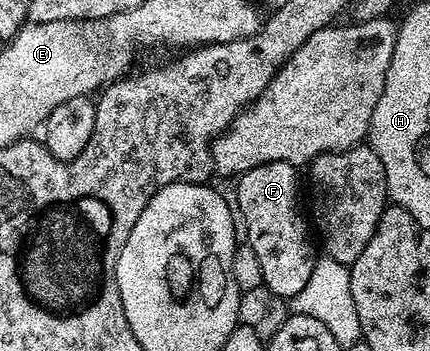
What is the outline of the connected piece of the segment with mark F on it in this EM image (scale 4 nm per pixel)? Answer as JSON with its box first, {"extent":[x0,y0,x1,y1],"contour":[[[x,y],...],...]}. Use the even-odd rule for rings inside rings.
{"extent":[235,161,317,299],"contour":[[[284,161],[265,163],[242,174],[235,189],[239,200],[237,213],[242,228],[243,225],[247,228],[245,241],[259,264],[262,284],[267,285],[273,295],[284,299],[298,298],[301,287],[309,283],[317,260],[317,245],[311,242],[313,233],[308,218],[299,214],[299,177],[295,173],[298,173],[296,166]]]}

